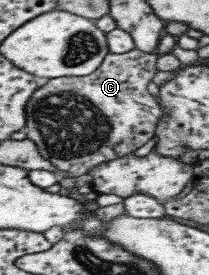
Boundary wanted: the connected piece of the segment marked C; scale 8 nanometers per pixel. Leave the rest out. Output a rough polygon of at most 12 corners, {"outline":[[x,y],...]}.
{"outline":[[110,53],[43,80],[27,139],[78,177],[133,153],[162,116],[160,53]]}

